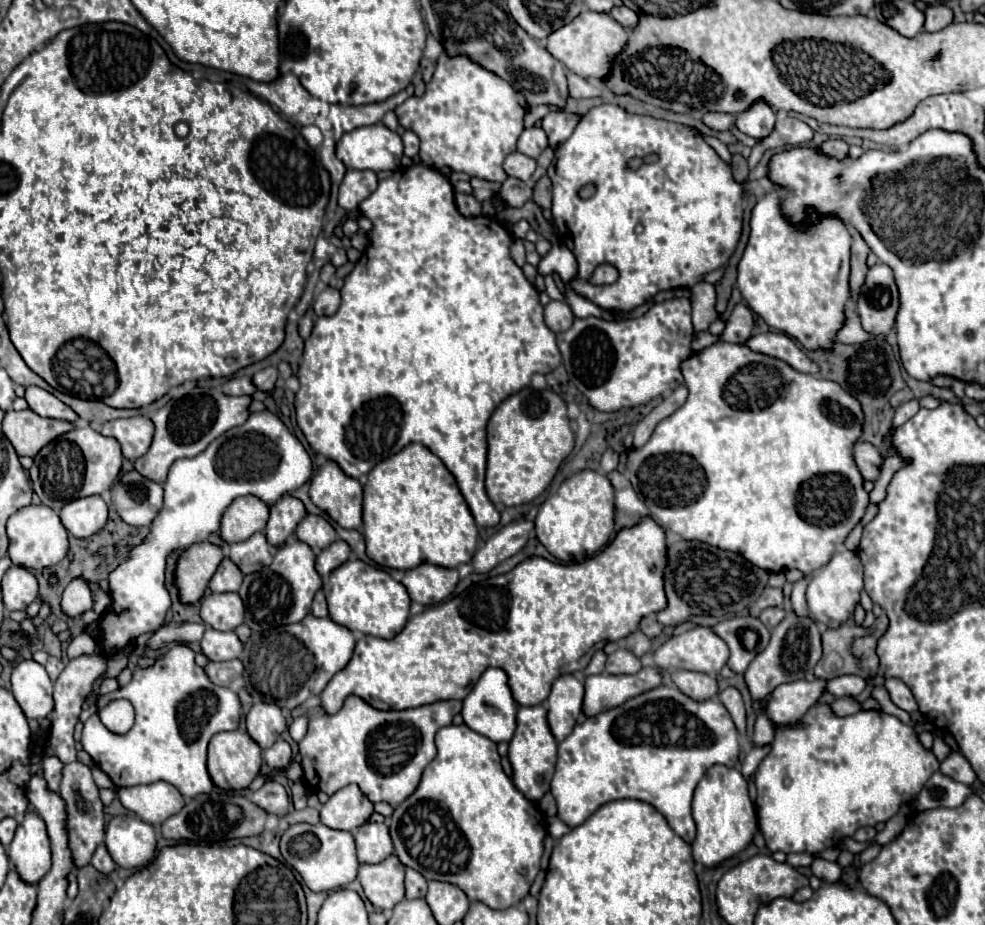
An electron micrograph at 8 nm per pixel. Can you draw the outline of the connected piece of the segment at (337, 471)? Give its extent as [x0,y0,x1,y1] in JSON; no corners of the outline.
[311,462,363,530]

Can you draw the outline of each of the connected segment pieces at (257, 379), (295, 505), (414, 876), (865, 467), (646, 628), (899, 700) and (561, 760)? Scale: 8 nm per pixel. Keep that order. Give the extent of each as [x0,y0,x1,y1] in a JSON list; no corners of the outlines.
[[253,368,279,392],[265,494,305,546],[405,868,427,900],[853,442,883,482],[639,614,663,638],[885,678,917,712],[551,682,739,842]]

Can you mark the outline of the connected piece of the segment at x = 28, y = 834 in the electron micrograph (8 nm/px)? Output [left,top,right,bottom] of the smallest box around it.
[9,814,51,884]

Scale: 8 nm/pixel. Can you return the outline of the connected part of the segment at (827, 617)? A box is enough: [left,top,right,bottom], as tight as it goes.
[807,550,863,628]

